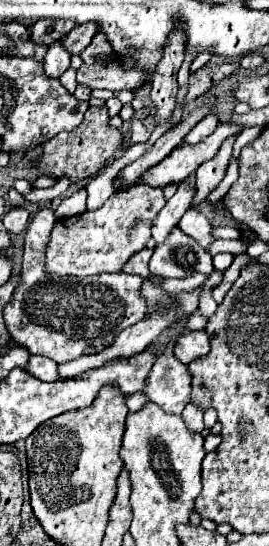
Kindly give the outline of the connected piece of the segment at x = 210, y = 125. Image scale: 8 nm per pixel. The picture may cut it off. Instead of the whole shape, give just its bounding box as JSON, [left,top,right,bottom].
[184,114,218,144]

